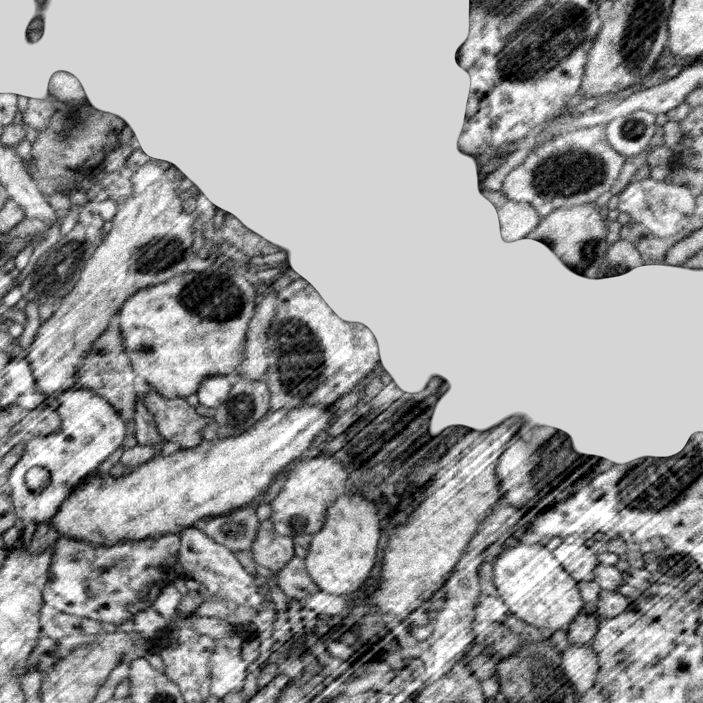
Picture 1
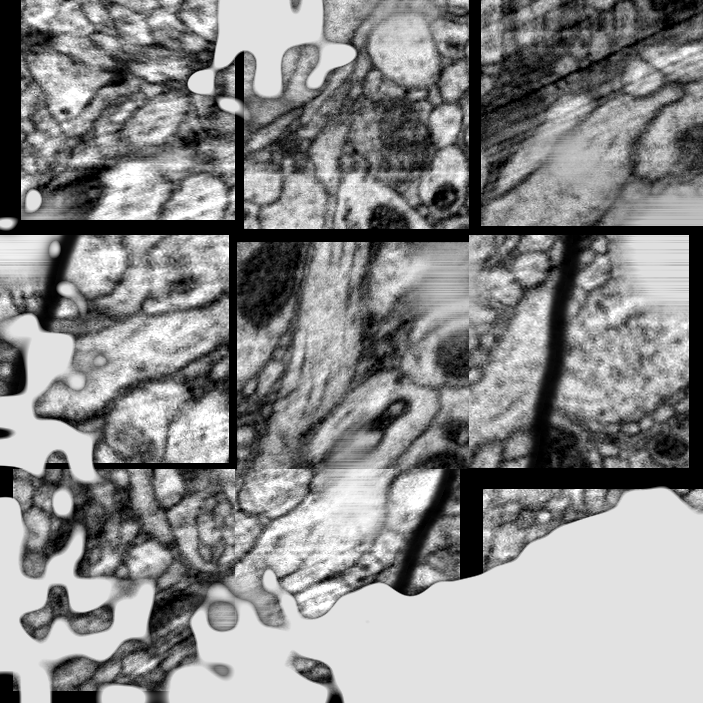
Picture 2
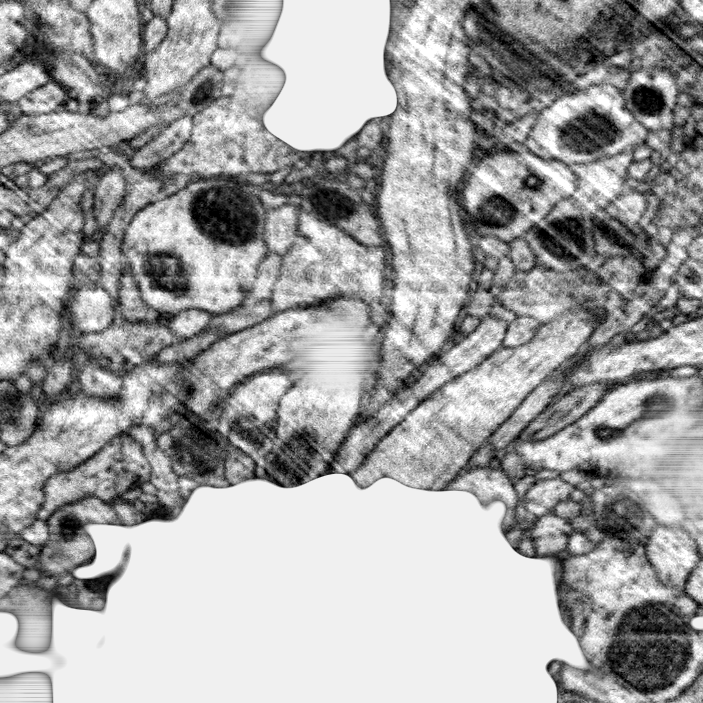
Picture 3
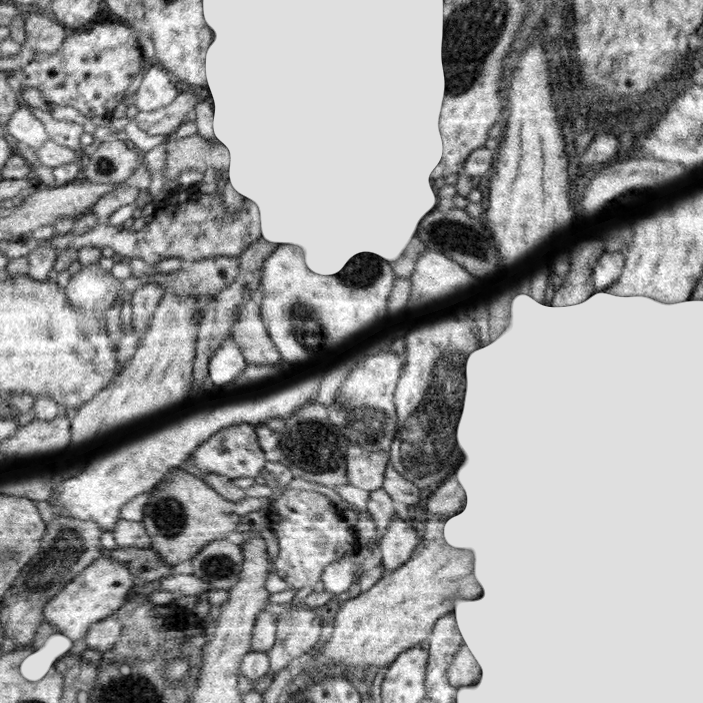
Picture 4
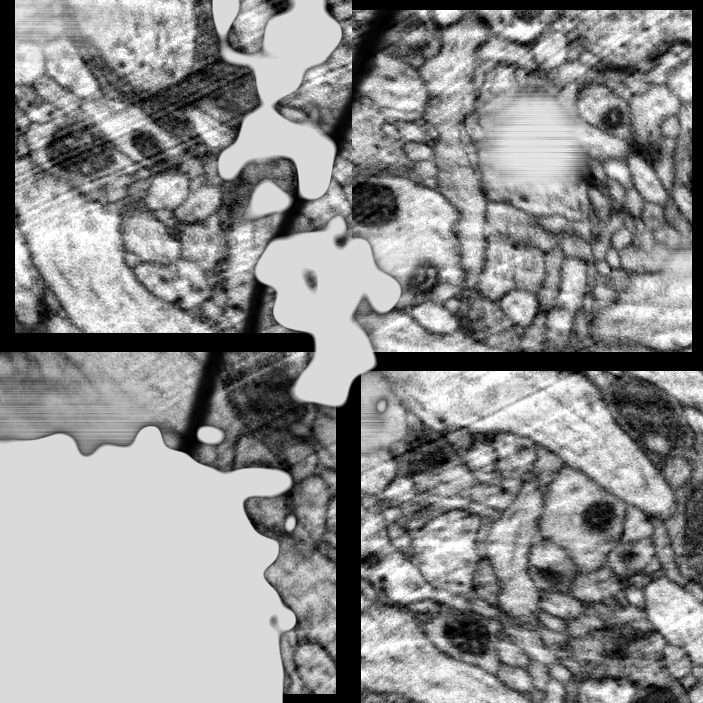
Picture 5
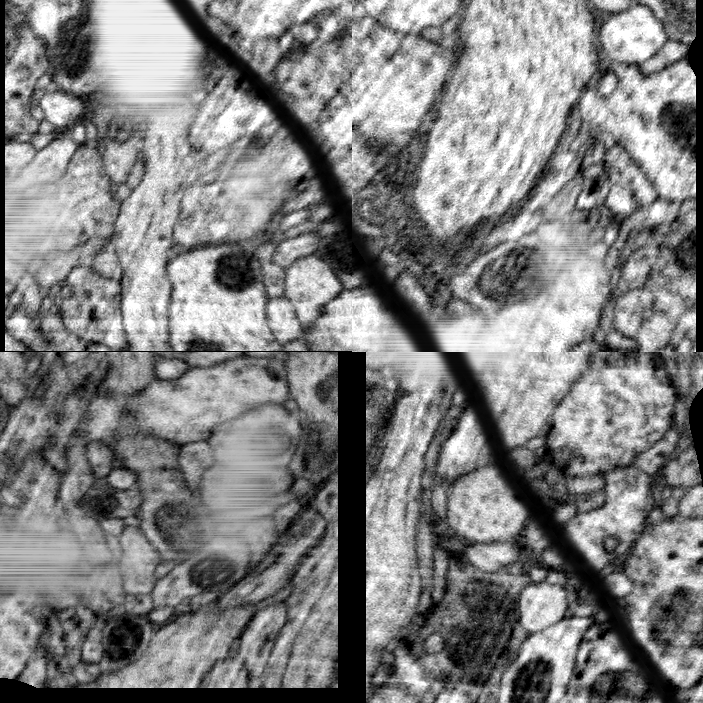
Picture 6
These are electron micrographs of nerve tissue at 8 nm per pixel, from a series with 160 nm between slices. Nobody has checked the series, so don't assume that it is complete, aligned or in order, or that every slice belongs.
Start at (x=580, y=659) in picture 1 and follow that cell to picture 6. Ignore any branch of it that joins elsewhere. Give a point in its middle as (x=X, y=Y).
(x=541, y=604)

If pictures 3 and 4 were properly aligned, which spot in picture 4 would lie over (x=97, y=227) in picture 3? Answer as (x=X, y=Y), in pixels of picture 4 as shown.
(x=226, y=265)

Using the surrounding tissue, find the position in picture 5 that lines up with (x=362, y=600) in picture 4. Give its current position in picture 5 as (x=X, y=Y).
(x=381, y=614)

